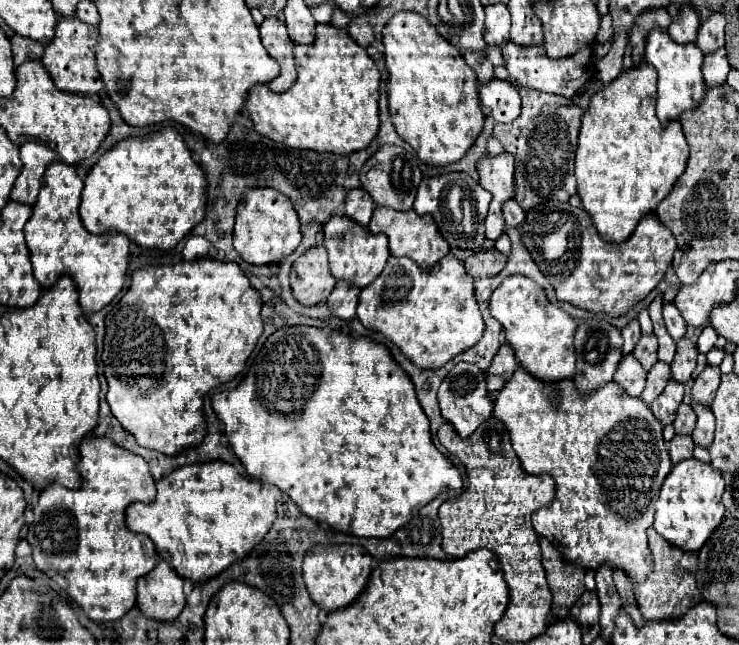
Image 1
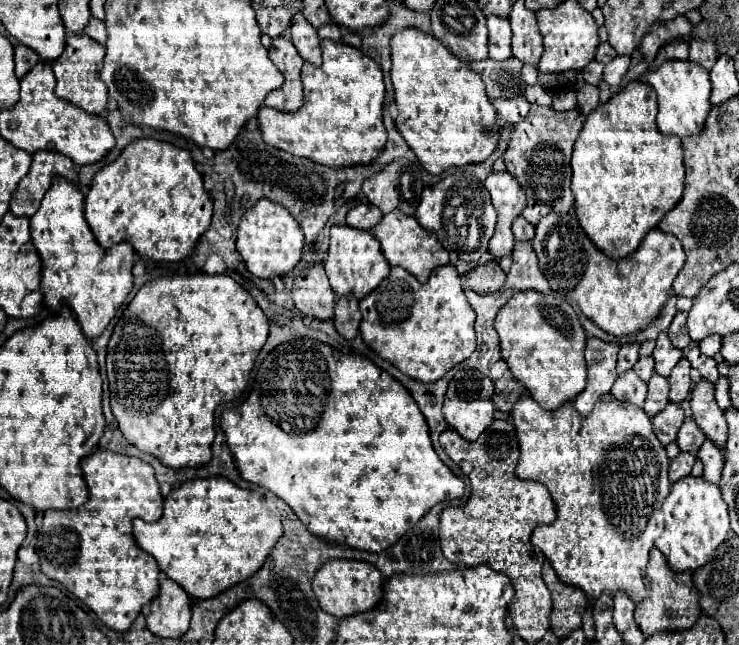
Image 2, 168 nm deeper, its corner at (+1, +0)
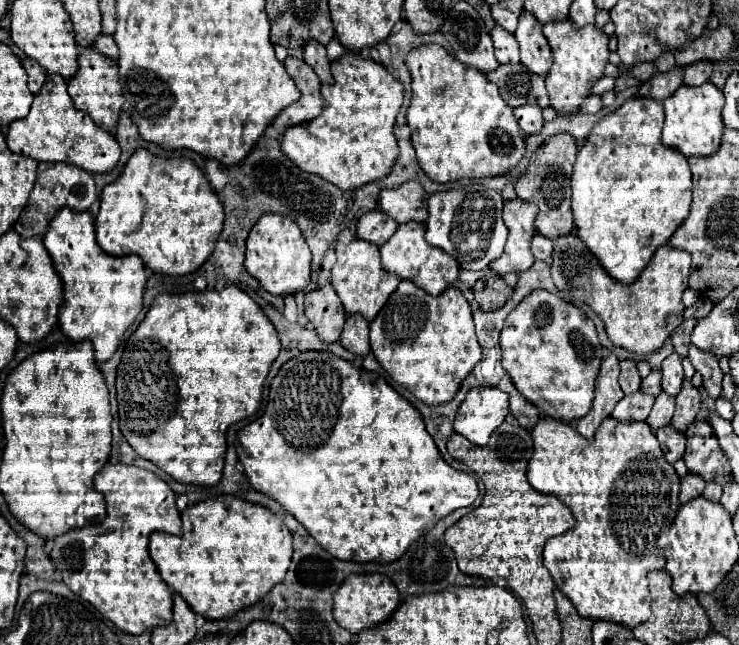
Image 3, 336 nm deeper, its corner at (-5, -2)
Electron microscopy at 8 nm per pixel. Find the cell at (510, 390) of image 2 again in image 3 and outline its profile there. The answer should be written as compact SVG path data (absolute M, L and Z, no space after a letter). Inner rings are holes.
M518 391L510 393L510 413L516 417L516 421L524 427L524 429L534 429L536 423L542 419L542 413L532 405L528 403Z

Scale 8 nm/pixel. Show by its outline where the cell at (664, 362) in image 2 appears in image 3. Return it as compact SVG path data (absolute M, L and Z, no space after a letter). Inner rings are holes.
M670 355L664 359L662 363L662 389L676 397L680 393L680 387L682 387L682 381L684 381L684 373L682 373L682 359L678 355Z

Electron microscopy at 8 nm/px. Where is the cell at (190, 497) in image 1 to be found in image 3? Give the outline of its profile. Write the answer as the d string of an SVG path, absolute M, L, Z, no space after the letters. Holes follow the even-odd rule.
M220 495L188 507L182 523L182 537L168 533L150 537L150 557L162 581L182 595L194 613L216 621L230 619L282 583L292 559L292 535L280 515L234 495Z

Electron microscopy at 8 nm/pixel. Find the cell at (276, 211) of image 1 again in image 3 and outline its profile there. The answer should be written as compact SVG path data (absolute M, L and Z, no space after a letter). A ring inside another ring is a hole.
M262 215L262 219L252 227L246 245L248 249L244 267L268 293L286 297L304 291L310 283L312 255L302 231L298 225L294 225L292 219L286 219L284 215Z

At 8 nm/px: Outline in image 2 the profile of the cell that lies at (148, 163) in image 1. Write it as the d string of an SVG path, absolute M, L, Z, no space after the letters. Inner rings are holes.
M136 139L124 147L118 159L104 165L94 175L90 191L84 199L84 217L96 241L104 249L120 241L128 241L140 255L154 261L180 261L194 251L198 237L208 229L212 217L212 199L204 189L202 175L196 171L190 151L156 139Z

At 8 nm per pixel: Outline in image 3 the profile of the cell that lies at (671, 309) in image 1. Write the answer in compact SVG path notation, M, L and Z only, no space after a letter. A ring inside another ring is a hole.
M686 319L686 321L678 327L678 331L674 331L674 335L670 337L670 339L672 339L672 345L674 345L674 351L676 351L682 359L684 359L684 357L688 357L690 333L692 333L694 325L696 325L696 319Z

